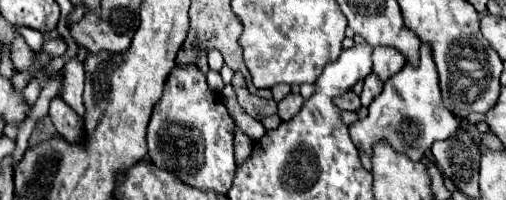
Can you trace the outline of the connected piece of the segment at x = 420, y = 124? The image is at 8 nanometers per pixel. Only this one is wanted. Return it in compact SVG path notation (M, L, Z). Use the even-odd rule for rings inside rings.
M422 44L420 48L420 66L412 68L410 64L406 64L398 74L386 80L382 94L372 100L368 110L370 114L366 118L350 126L352 142L358 146L358 150L364 150L366 154L372 154L372 146L384 140L396 152L404 152L404 156L408 156L410 160L420 160L424 152L432 146L432 142L446 140L460 126L458 120L442 106L438 72L428 44Z

